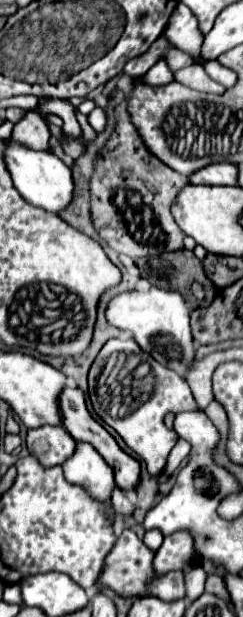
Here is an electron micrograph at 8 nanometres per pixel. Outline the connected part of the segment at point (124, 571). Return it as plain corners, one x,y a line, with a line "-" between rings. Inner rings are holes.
126,529
116,545
110,549
110,553
106,555
104,563
102,563
102,569
100,569
100,575
98,575
98,581
96,585
102,589
112,589
114,593
118,593
120,597
158,597
162,601
178,601
178,599
184,599
186,597
186,587
184,587
184,573
182,571
168,571
164,575
156,573
154,571
154,565
152,565
152,559
154,559
154,551
150,551
138,537
132,529

